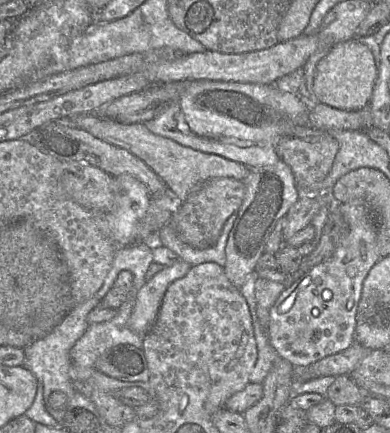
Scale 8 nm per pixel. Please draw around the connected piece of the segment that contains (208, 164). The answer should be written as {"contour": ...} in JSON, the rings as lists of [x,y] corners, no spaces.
{"contour":[[[94,113],[80,114],[70,119],[75,127],[107,144],[124,149],[142,160],[161,178],[178,203],[184,201],[189,194],[210,179],[229,177],[244,181],[250,173],[250,168],[243,163],[183,146],[171,139],[152,133],[143,123],[119,123]]]}

